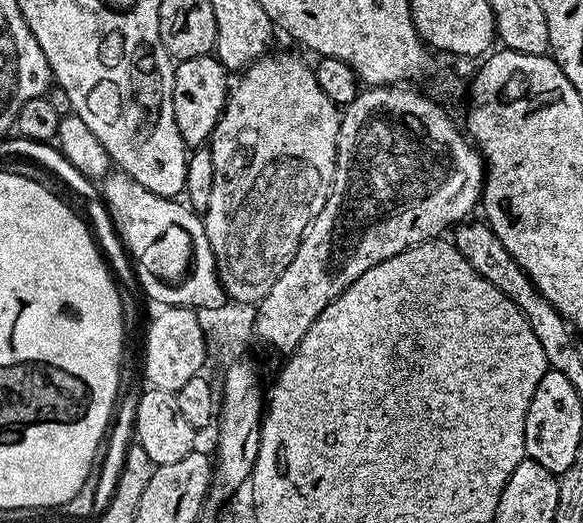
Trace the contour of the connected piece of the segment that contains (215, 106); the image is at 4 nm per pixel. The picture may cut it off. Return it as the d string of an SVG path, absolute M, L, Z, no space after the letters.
M216 56L196 57L186 61L176 62L173 71L173 106L175 107L175 127L179 127L179 135L183 137L183 143L187 147L201 147L208 142L213 135L213 128L225 109L226 100L231 92L230 74L222 67Z

